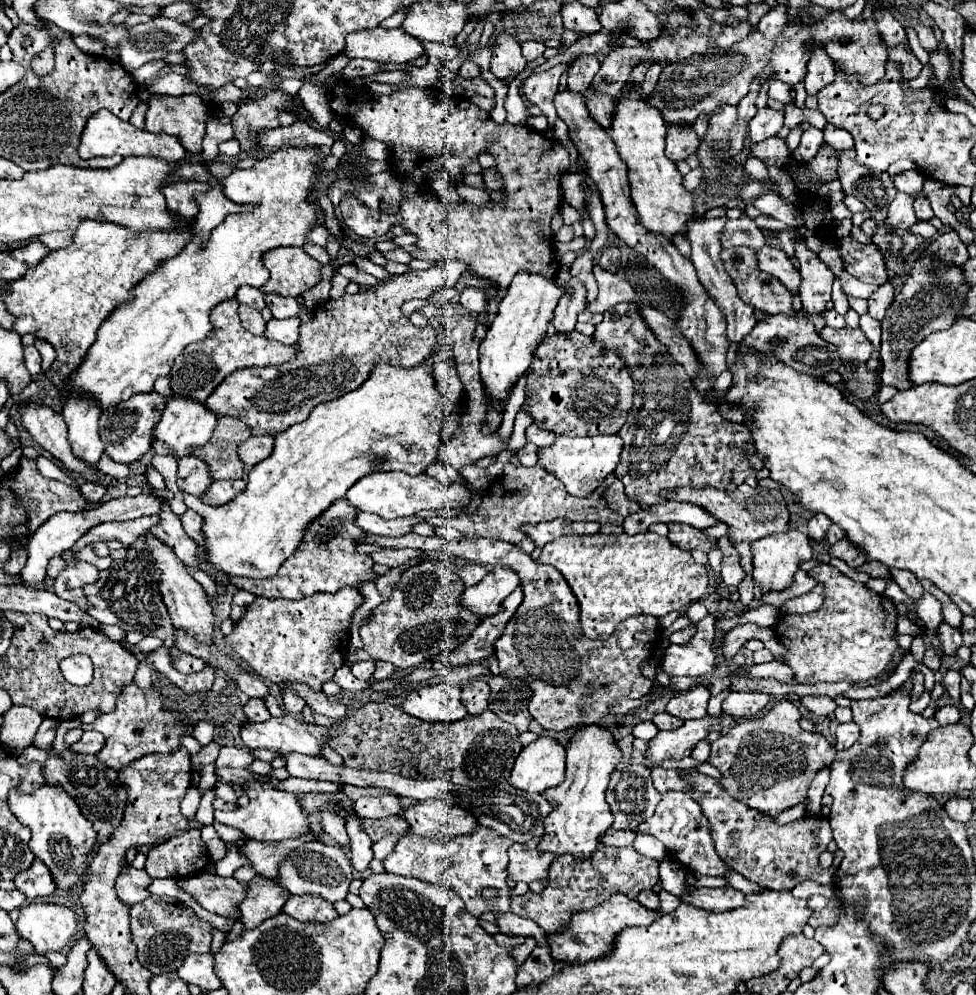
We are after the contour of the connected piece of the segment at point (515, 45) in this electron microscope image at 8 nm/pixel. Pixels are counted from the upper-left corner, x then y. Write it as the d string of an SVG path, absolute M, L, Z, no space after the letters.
M500 34L496 38L496 46L490 60L492 74L504 80L512 74L520 74L524 68L526 68L526 60L522 58L520 42L512 34Z

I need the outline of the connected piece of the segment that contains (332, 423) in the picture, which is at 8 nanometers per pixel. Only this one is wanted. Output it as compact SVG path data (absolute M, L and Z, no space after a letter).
M424 360L414 368L378 362L378 366L372 368L368 380L360 388L336 400L318 404L304 422L276 434L272 454L248 472L246 490L238 494L234 502L214 508L206 506L192 494L184 494L186 506L196 510L204 518L202 534L206 544L202 546L200 554L202 564L206 564L204 570L208 572L210 568L214 578L226 578L214 580L216 586L222 588L226 588L230 578L236 576L254 580L274 576L278 568L296 552L306 528L336 500L344 498L346 490L354 486L354 482L358 482L362 476L388 470L402 470L410 476L426 472L426 468L436 460L440 448L440 430L446 422L446 416L448 412L444 396L440 394L438 382L434 378L432 360Z

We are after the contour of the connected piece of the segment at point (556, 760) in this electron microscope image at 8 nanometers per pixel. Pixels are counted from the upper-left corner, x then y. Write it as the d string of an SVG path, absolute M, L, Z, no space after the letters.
M540 736L522 748L508 782L524 792L538 792L558 786L566 772L566 750L552 738Z

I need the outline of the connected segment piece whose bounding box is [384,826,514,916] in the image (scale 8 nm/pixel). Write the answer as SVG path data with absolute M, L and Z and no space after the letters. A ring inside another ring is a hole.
M478 826L478 830L474 834L470 834L470 838L454 838L454 840L426 840L422 836L414 836L408 834L404 838L400 838L400 842L396 844L396 850L384 860L384 870L388 874L398 874L398 876L414 876L420 878L424 882L434 882L440 886L450 886L458 892L458 896L466 902L466 910L474 916L480 916L482 912L506 912L510 910L510 888L507 885L507 866L508 866L508 848L514 842L486 826ZM484 888L494 888L497 890L497 898L493 903L488 903L482 898L482 890Z

